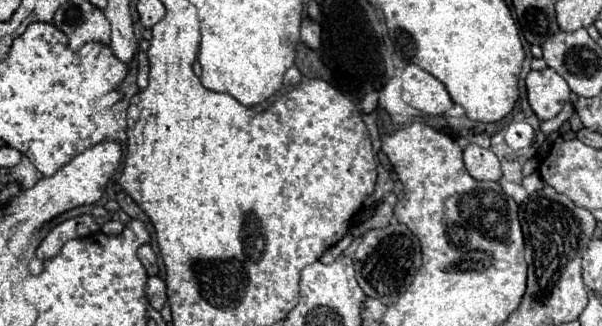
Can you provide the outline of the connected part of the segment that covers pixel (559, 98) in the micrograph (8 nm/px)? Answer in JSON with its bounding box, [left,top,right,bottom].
[526,67,570,121]

